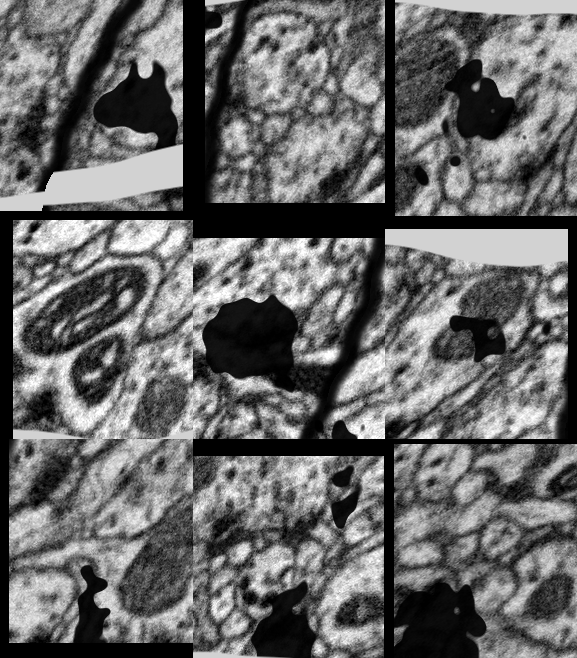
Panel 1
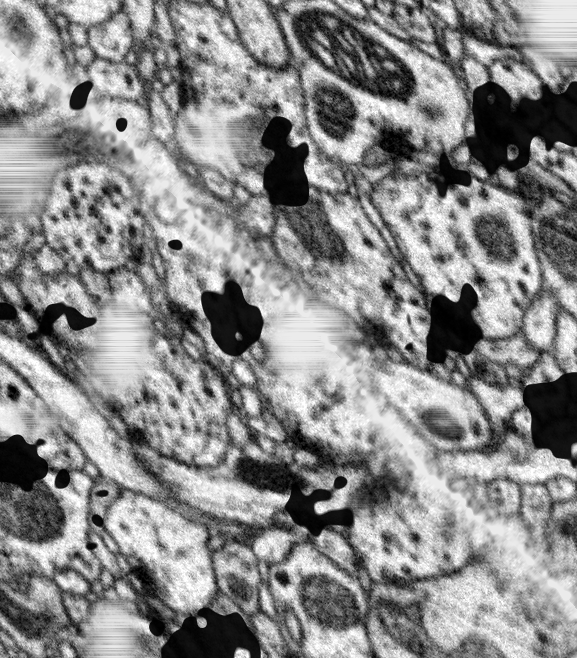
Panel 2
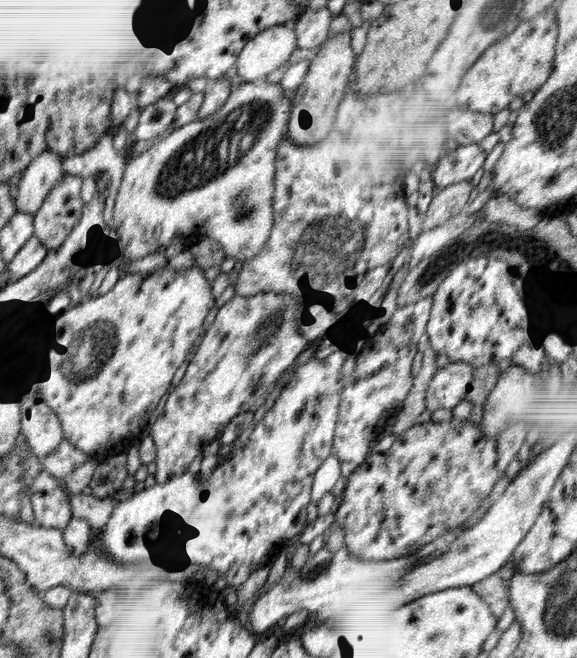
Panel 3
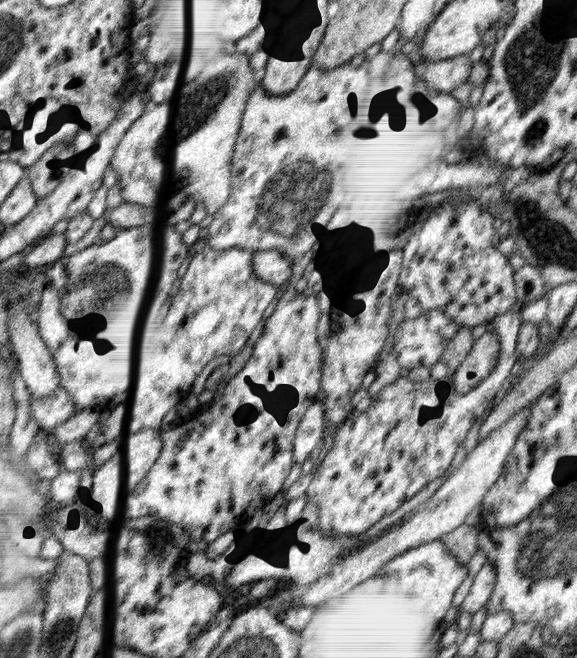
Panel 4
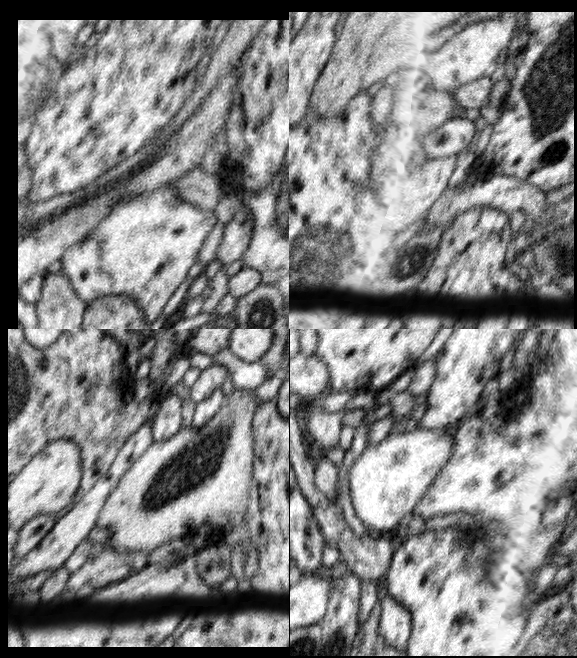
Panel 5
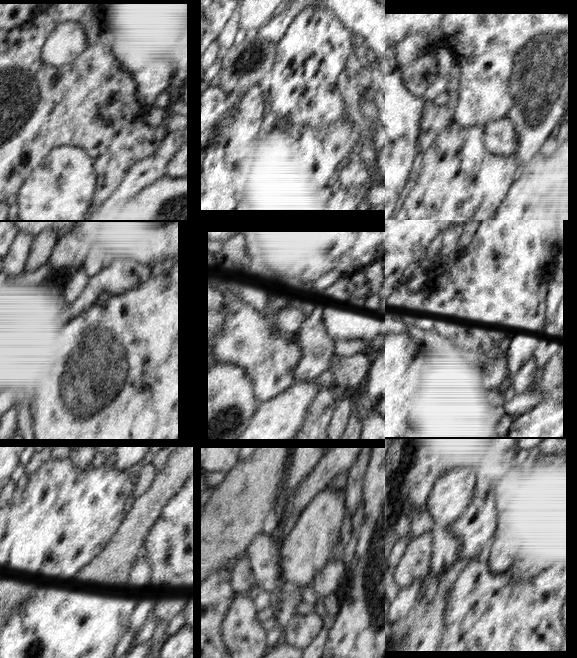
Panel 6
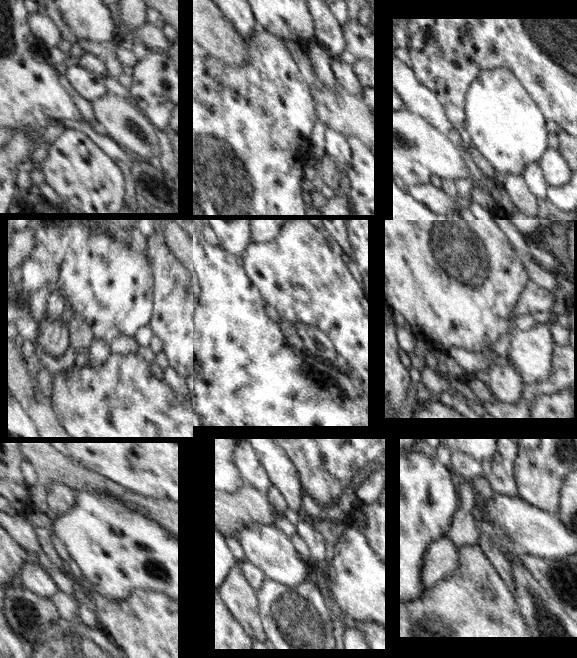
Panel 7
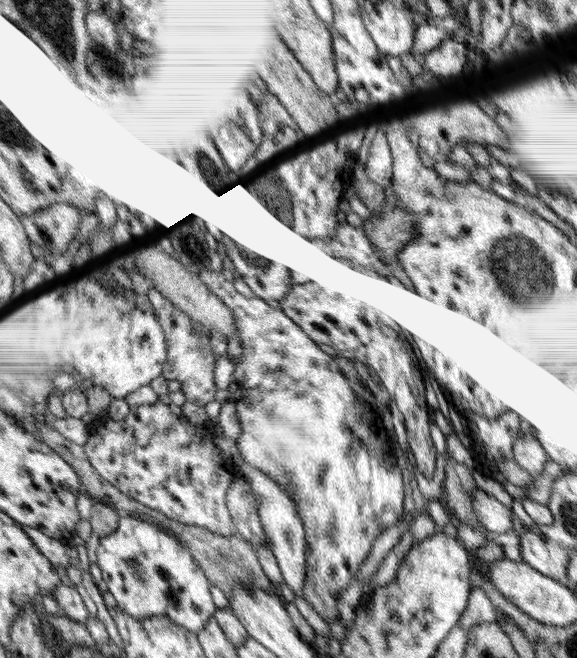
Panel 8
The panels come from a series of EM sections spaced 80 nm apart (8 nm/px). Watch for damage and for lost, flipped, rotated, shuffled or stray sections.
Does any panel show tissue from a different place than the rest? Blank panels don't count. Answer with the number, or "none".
none

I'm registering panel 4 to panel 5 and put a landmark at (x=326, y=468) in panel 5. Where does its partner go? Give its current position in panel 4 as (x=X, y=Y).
(x=61, y=482)

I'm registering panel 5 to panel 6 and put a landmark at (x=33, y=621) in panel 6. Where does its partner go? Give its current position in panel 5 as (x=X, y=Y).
(x=95, y=239)

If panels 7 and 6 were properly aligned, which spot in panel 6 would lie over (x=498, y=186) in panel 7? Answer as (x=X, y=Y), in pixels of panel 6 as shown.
(x=56, y=253)

